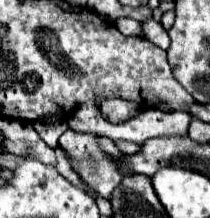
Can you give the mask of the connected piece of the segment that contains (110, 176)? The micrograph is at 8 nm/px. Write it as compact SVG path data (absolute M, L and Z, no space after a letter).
M67 130L59 138L59 146L65 150L75 174L83 180L85 194L91 198L101 196L105 200L111 200L113 190L123 180L123 172L111 160L111 156L101 150L97 138L99 134L93 132L85 134Z

